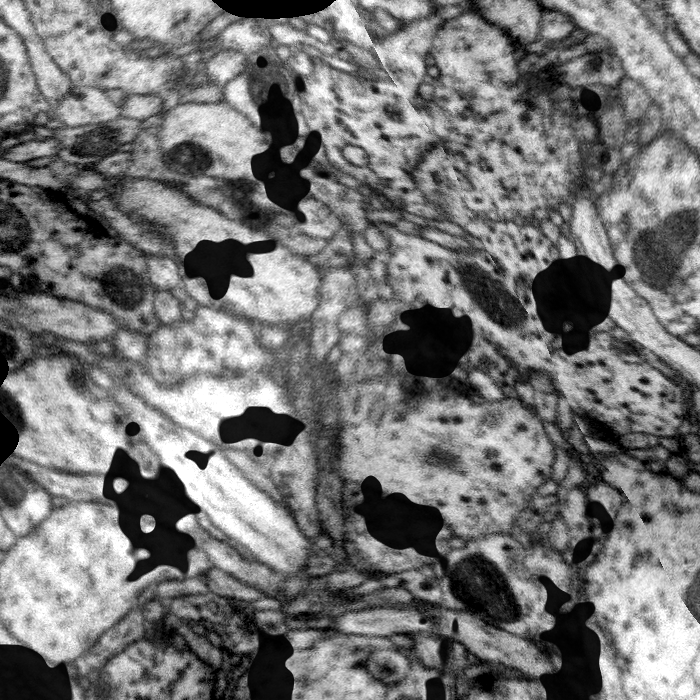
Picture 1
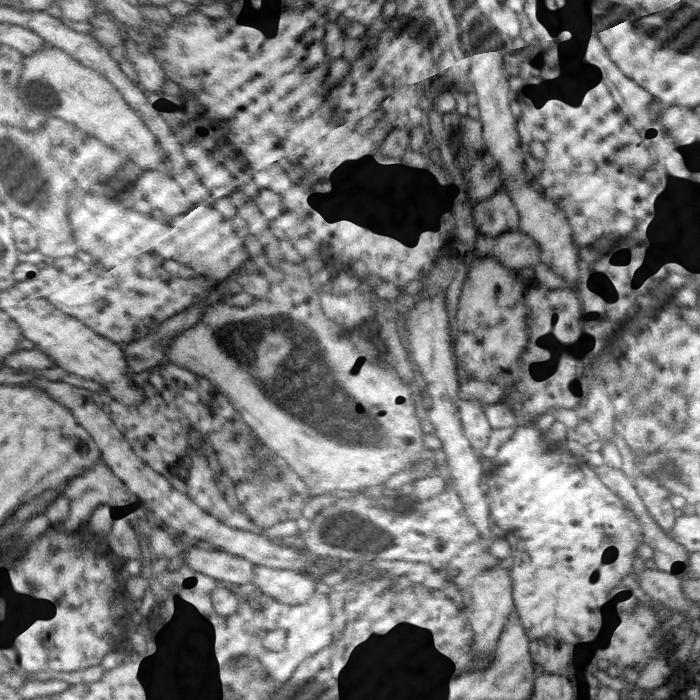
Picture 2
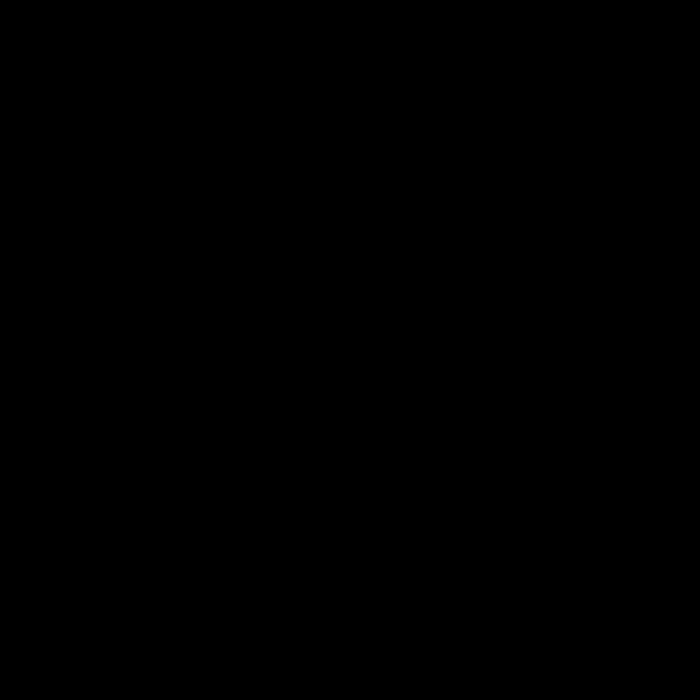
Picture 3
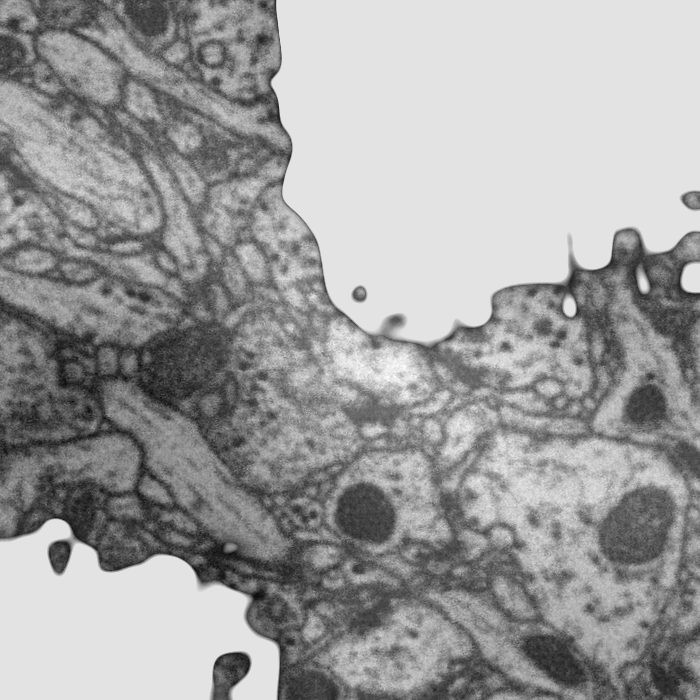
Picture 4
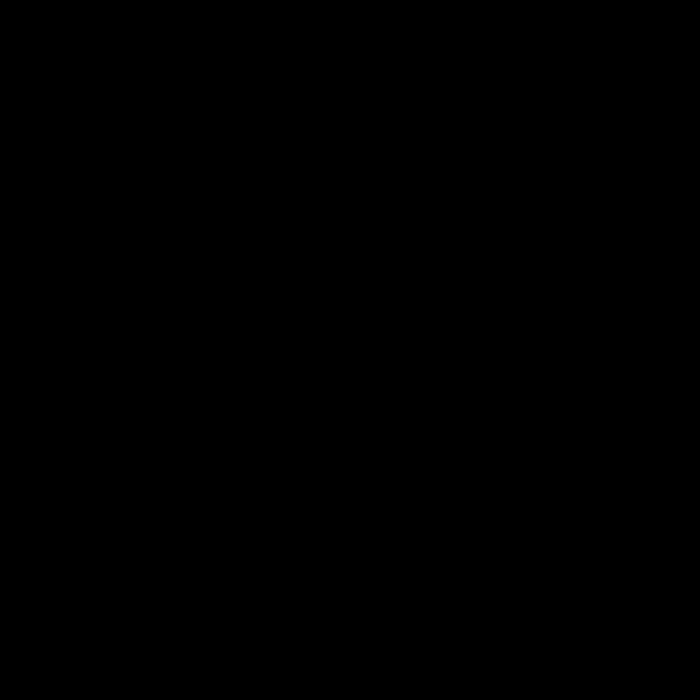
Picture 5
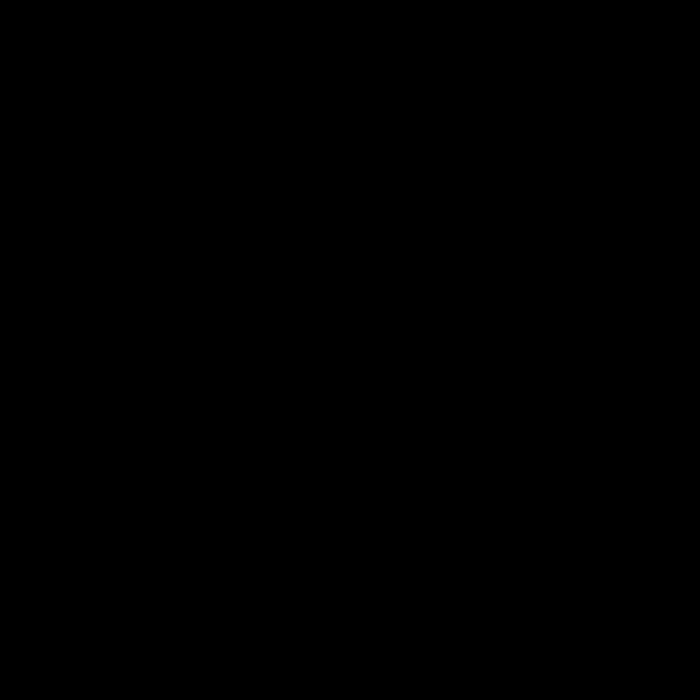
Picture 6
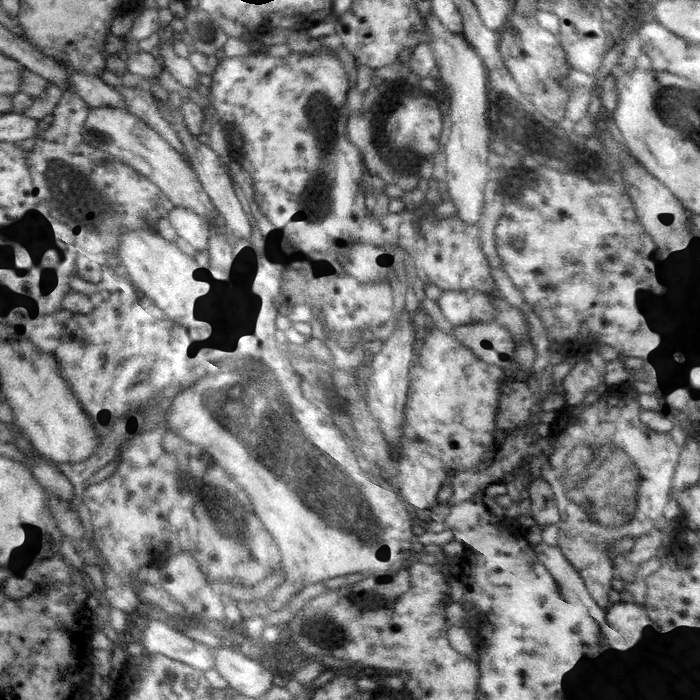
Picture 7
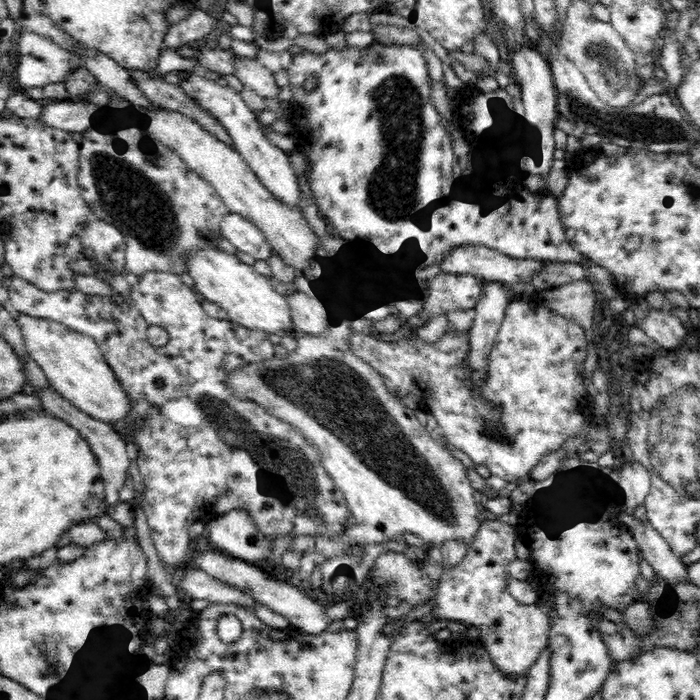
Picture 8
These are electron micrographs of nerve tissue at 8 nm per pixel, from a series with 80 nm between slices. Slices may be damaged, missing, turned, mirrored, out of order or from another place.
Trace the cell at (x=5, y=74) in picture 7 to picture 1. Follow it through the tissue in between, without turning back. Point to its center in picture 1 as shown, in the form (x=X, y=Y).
(x=25, y=151)

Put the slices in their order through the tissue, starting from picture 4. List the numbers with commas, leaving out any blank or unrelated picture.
4, 1, 2, 7, 8

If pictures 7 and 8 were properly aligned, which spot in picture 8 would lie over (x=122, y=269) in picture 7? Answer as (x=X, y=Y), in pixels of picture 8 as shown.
(x=174, y=273)

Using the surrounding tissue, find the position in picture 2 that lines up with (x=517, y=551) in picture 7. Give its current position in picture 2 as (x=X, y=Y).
(x=579, y=478)

